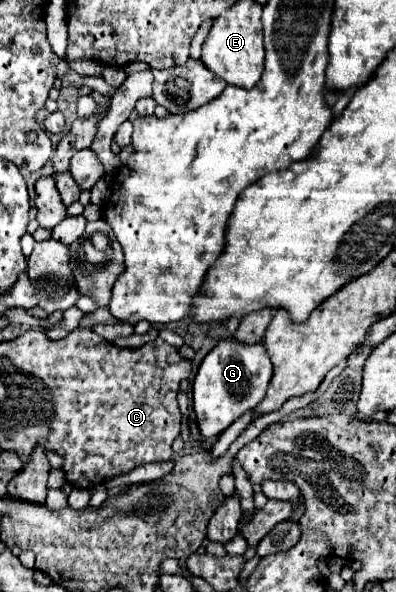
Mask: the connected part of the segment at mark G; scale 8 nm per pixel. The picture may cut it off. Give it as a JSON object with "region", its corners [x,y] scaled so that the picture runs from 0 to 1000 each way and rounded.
{"region":[[[568,571],[558,574],[508,611],[492,645],[487,645],[487,693],[497,699],[497,716],[513,733],[513,740],[538,740],[553,736],[578,716],[588,716],[619,693],[644,689],[664,672],[679,655],[679,642],[689,639],[689,615],[679,608],[679,598],[669,595],[669,581],[619,581],[593,571]]]}

